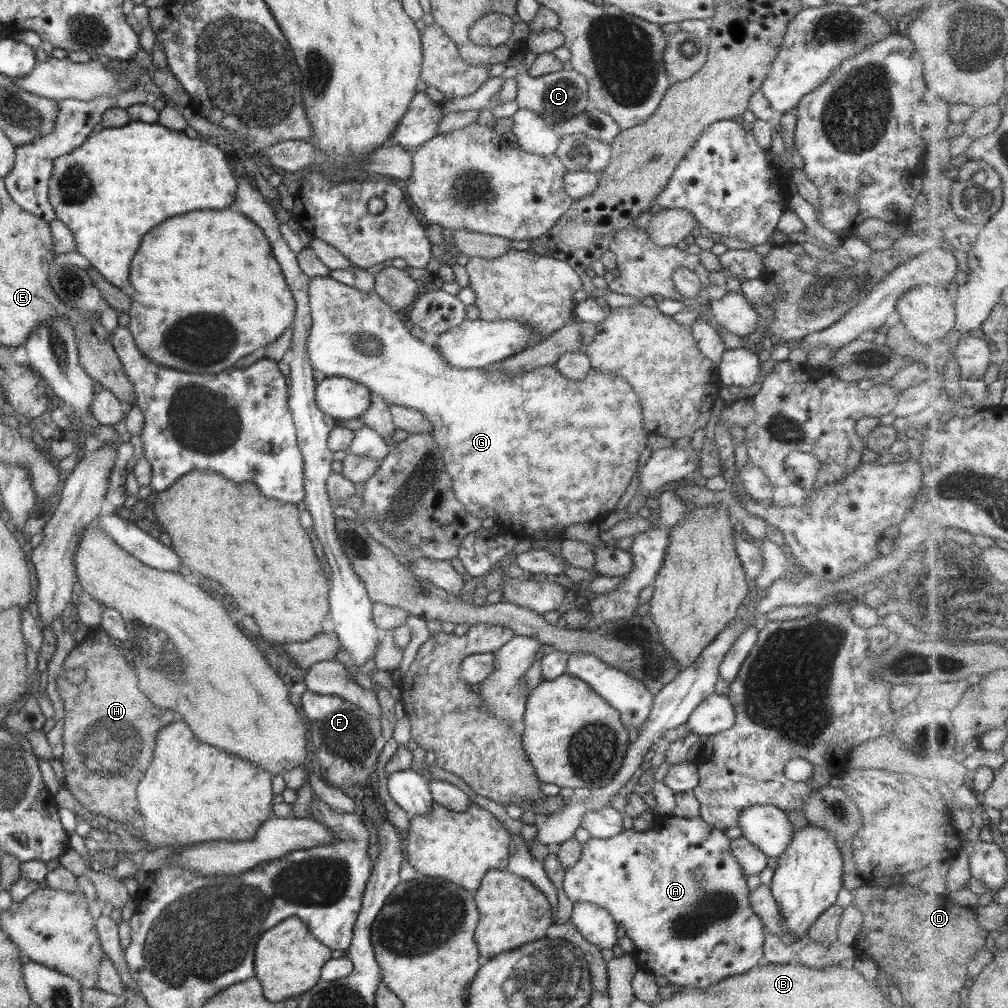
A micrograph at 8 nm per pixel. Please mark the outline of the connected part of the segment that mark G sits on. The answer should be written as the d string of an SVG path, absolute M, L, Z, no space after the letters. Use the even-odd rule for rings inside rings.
M313 277L308 279L307 285L308 306L310 309L311 327L307 338L307 357L310 361L312 370L319 371L325 377L345 378L355 380L355 382L367 387L373 395L383 399L385 404L413 408L431 424L430 436L441 450L445 471L451 478L451 486L455 498L469 514L475 518L492 518L495 523L501 525L508 532L519 538L531 538L533 532L543 532L549 528L563 529L571 524L583 524L583 522L598 521L599 518L606 516L616 507L621 494L633 476L637 468L637 459L643 450L648 447L648 438L643 431L643 419L641 419L641 405L633 389L629 387L621 376L616 376L609 372L600 374L591 369L580 382L572 382L564 378L554 366L535 368L530 372L521 372L516 376L510 376L509 372L498 370L499 364L495 363L488 369L460 370L452 368L442 357L441 353L433 345L424 344L423 341L416 340L411 336L409 330L404 326L401 318L398 318L396 309L384 304L374 291L359 292L346 284L341 284L331 277Z

